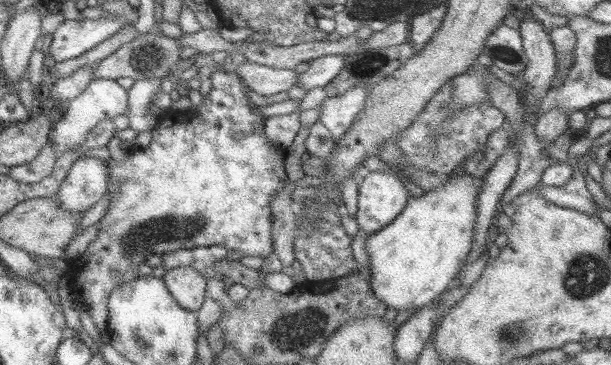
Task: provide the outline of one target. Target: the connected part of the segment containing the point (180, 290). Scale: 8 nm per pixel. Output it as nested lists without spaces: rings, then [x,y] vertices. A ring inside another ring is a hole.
[[[190,266],[175,267],[164,271],[161,277],[168,293],[180,306],[196,313],[205,296],[205,278]]]

